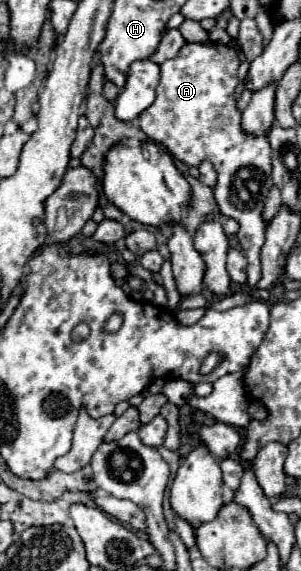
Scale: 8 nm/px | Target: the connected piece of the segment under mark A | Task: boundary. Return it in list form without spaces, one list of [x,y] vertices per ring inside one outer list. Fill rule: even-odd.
[[[185,42],[179,54],[171,60],[161,64],[161,80],[157,86],[157,98],[151,108],[139,114],[139,128],[147,134],[149,140],[165,146],[173,158],[181,160],[187,166],[197,166],[201,160],[209,160],[217,170],[217,184],[213,188],[213,196],[217,208],[223,216],[233,218],[239,222],[239,244],[247,256],[247,284],[253,288],[261,278],[261,260],[259,252],[265,240],[265,220],[263,220],[263,204],[267,198],[269,188],[273,186],[271,180],[271,146],[267,136],[249,136],[241,130],[241,112],[237,110],[235,88],[237,88],[237,68],[241,60],[231,46],[215,44],[215,42]],[[247,168],[251,172],[249,178],[239,178],[239,170]]]

